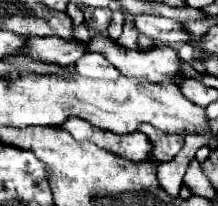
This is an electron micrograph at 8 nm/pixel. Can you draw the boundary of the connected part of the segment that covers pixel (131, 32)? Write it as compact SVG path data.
M126 27L126 35L122 35L120 39L116 39L118 45L126 47L126 49L142 49L138 45L138 31L134 27Z

